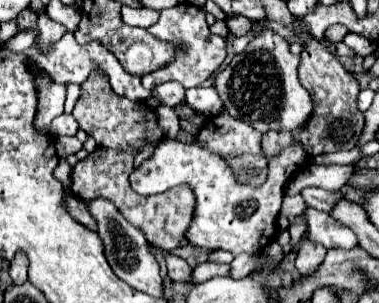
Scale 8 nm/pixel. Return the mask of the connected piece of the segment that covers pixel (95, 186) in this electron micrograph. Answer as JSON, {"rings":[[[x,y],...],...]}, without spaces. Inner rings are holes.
{"rings":[[[97,147],[93,153],[89,153],[85,159],[81,159],[71,173],[71,189],[73,195],[79,199],[91,199],[97,195],[111,197],[119,211],[131,221],[135,227],[139,227],[147,241],[151,241],[153,247],[171,251],[185,241],[185,233],[193,221],[195,213],[195,193],[189,185],[177,185],[173,189],[167,189],[165,193],[159,195],[139,195],[131,189],[129,185],[129,173],[133,169],[133,159],[135,155],[129,151],[119,151],[119,149],[109,149],[109,147]]]}

